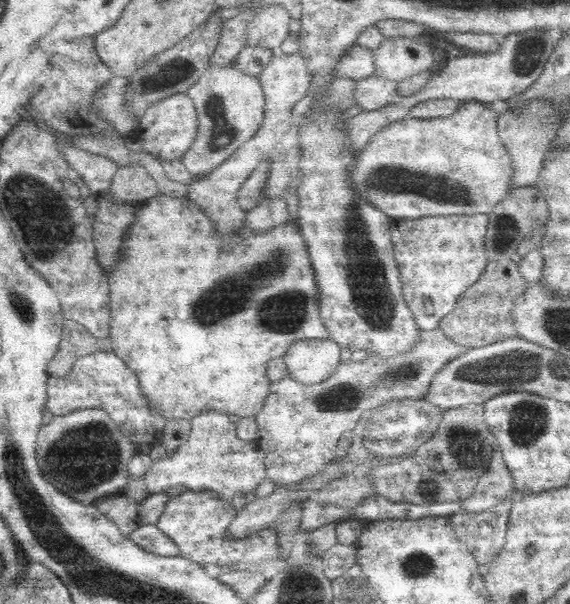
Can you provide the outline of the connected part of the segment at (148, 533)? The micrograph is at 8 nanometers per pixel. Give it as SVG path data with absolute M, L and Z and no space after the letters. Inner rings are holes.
M140 524L128 537L134 544L143 548L146 553L162 557L179 556L179 548L176 543L166 536L156 524Z

